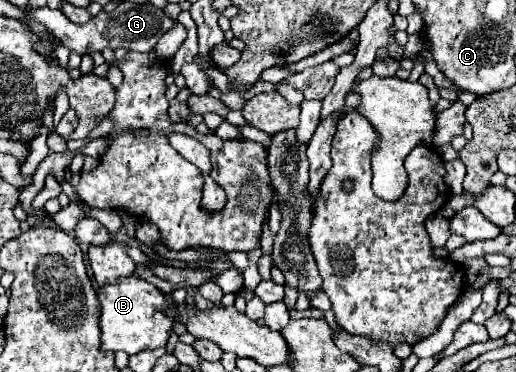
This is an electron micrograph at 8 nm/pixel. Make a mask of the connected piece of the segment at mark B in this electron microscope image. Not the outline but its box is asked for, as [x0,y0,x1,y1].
[97,276,175,354]

